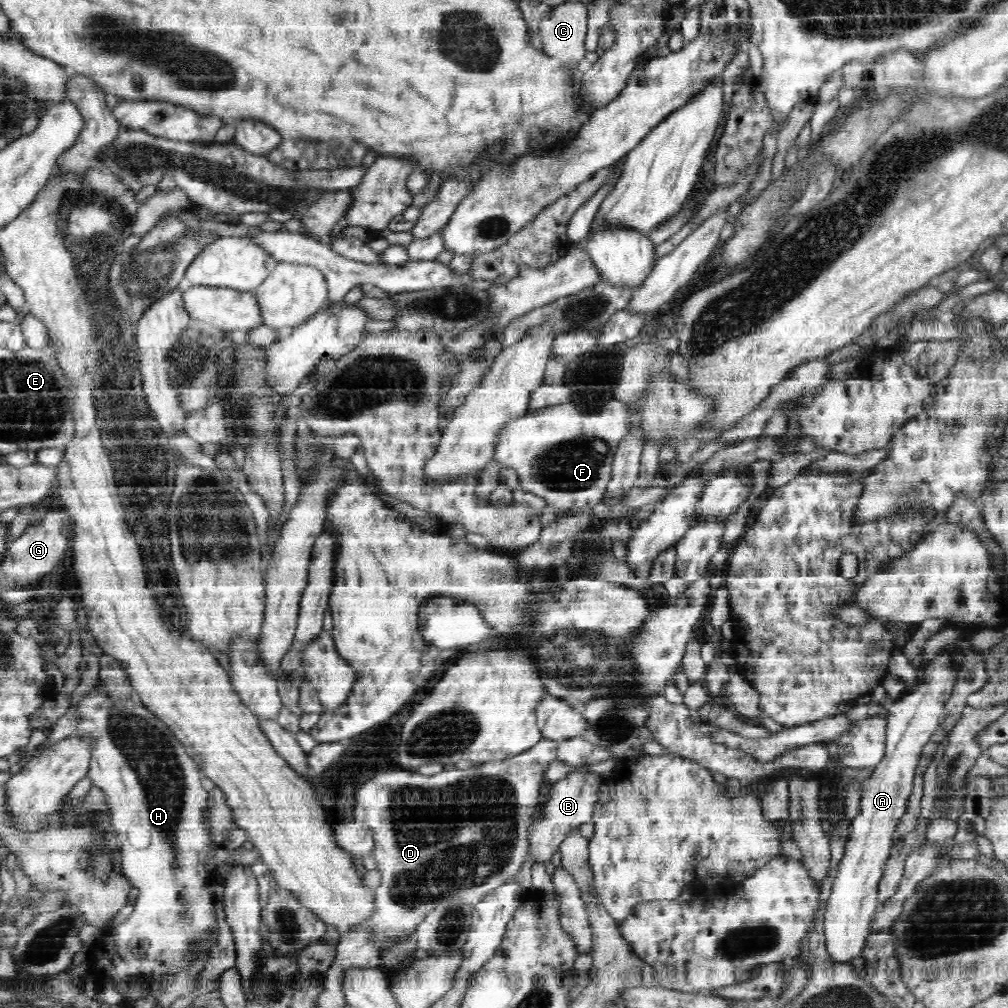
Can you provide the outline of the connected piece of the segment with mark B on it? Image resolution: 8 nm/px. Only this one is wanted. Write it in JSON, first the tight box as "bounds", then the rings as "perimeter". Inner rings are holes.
{"bounds":[529,768,601,864],"perimeter":[[[578,768],[549,788],[548,801],[543,807],[543,814],[534,823],[529,833],[529,855],[533,864],[546,864],[554,853],[559,851],[562,841],[572,831],[581,824],[591,822],[601,783],[599,774],[592,773],[585,768]]]}

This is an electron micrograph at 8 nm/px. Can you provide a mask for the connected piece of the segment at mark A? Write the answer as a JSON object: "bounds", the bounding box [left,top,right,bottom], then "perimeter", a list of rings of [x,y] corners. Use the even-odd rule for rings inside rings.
{"bounds":[824,647,958,963],"perimeter":[[[944,647],[927,663],[922,682],[916,686],[916,690],[912,690],[912,694],[903,694],[900,702],[888,698],[880,703],[890,713],[885,732],[886,752],[870,777],[862,783],[859,813],[851,820],[845,852],[839,860],[833,887],[825,903],[824,940],[832,961],[848,963],[860,957],[868,935],[874,932],[871,930],[871,920],[879,903],[879,880],[894,844],[894,831],[902,815],[906,814],[922,748],[947,714],[945,703],[953,696],[958,672],[948,648]]]}

